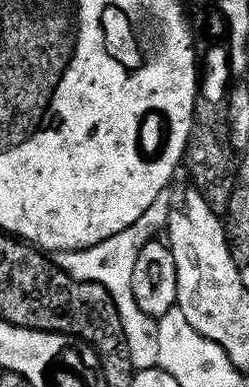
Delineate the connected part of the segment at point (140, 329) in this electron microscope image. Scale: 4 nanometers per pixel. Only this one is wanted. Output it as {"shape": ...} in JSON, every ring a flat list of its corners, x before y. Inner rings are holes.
{"shape":[[168,195,159,197,154,203,154,207,150,207,150,211,146,211,146,215,142,215,142,219,138,219,138,223,134,223,126,231,122,231,89,249,79,249,73,253,58,253,54,257,60,272,66,274,67,277,72,278,77,283,99,286,108,294,112,304,120,312,120,322,124,328,122,341,126,346,128,360,131,361,132,368,136,371,145,368,146,362,144,362,140,350,147,343,149,346,149,339,155,338,157,324,153,318,144,314,142,309,138,307,138,301,134,299,134,287,132,286,134,263,137,256,142,255,142,249,146,248,152,241,157,240,167,230,168,219,174,212,170,198,171,196],[88,269,96,270,91,273],[136,336,140,336,140,338,136,338],[144,336,148,336,148,341]]}

